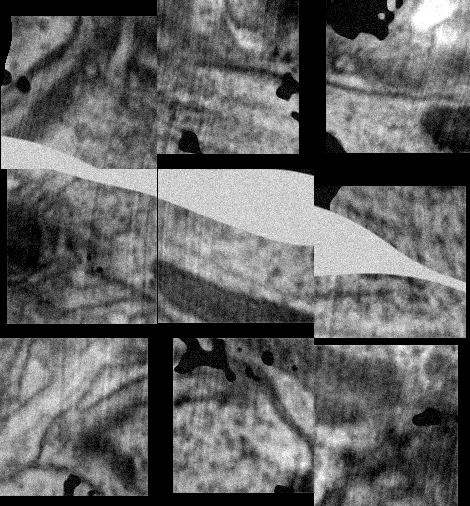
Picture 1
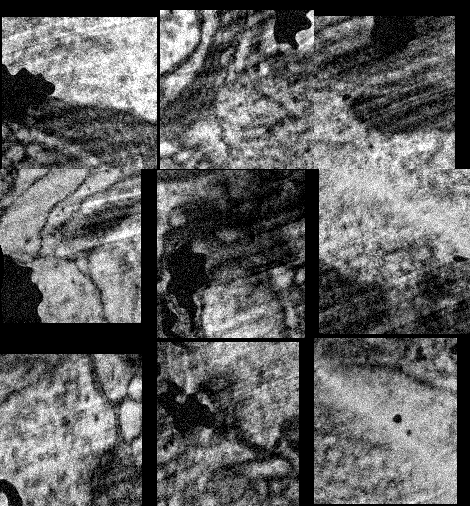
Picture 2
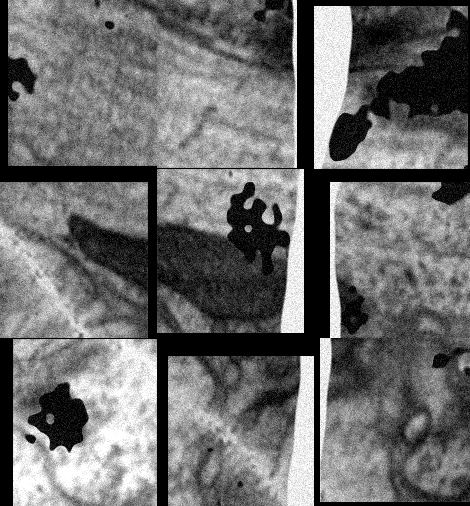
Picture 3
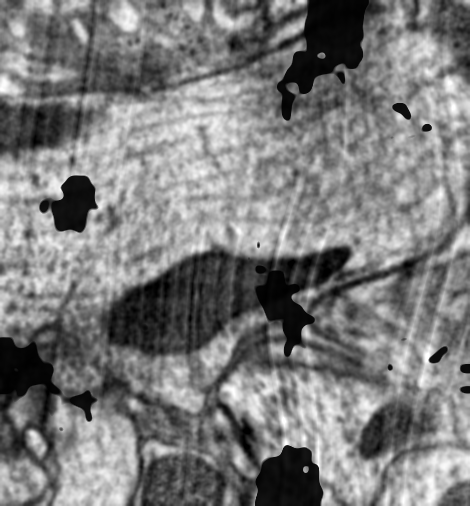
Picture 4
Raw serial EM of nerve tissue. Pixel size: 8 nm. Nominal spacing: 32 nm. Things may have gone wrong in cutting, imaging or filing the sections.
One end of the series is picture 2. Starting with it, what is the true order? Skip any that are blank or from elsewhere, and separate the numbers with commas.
2, 1, 3, 4

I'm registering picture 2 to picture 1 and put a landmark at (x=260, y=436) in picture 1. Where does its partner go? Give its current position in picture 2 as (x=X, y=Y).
(x=78, y=414)

